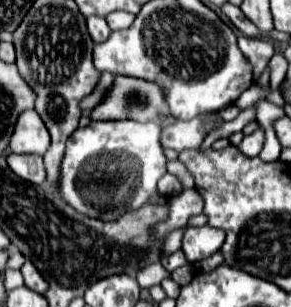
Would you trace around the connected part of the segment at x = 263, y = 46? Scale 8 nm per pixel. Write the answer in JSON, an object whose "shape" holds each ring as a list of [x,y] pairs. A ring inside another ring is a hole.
{"shape":[[[239,37],[239,49],[251,61],[253,71],[255,71],[255,79],[261,75],[261,71],[267,67],[269,59],[275,53],[273,43],[259,39],[259,37]]]}

